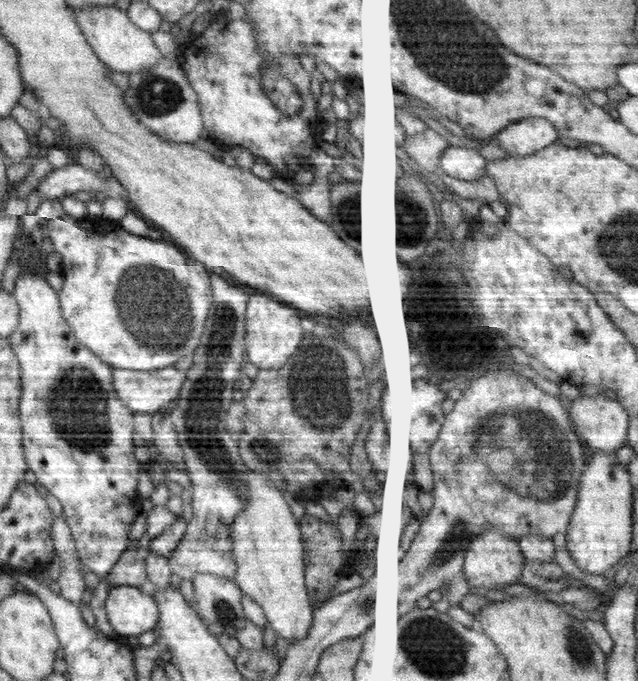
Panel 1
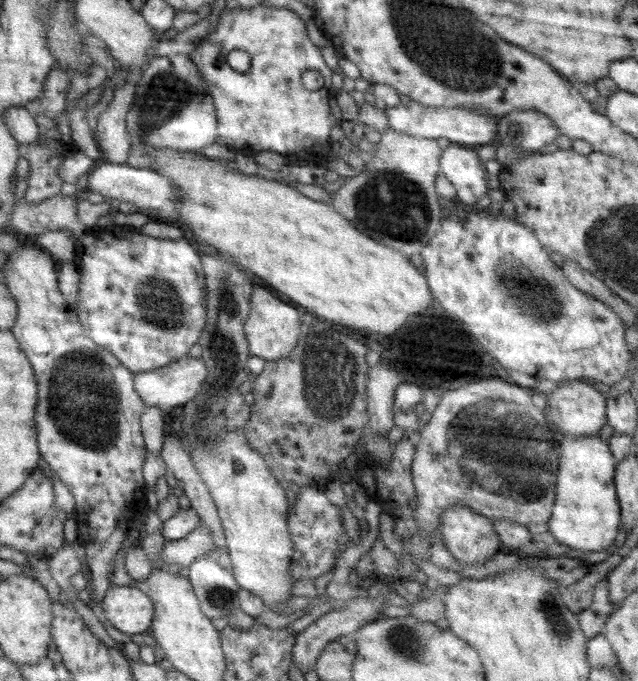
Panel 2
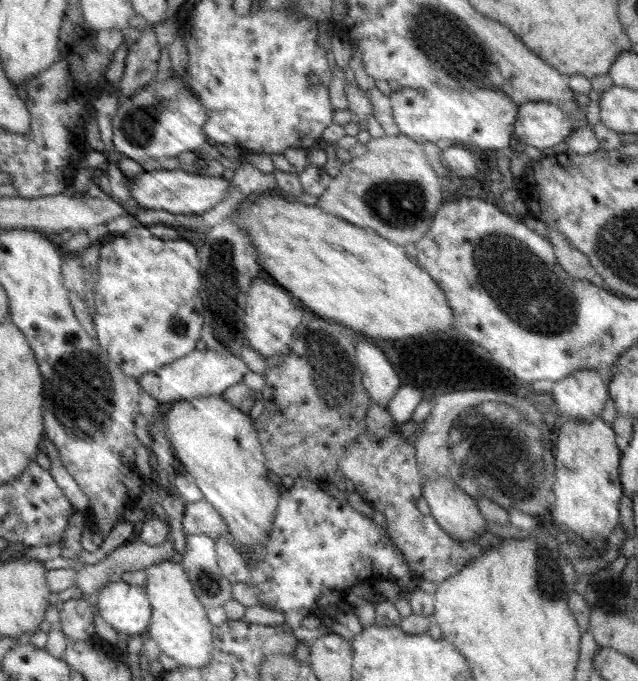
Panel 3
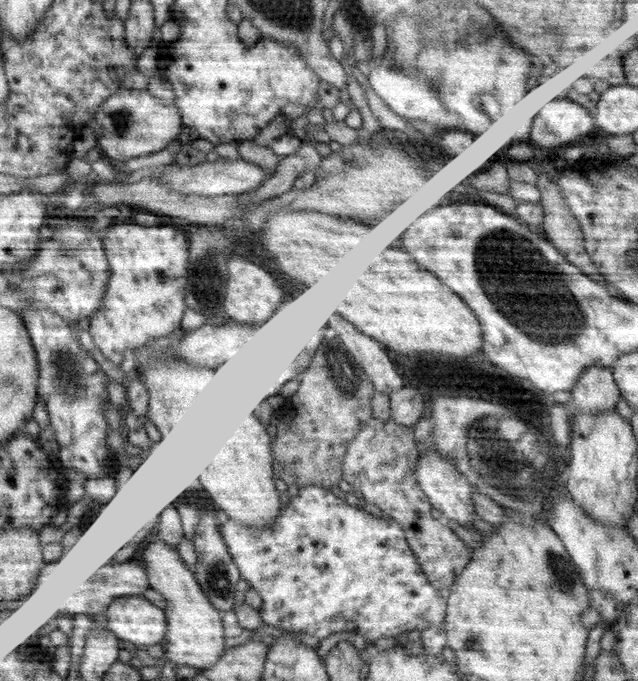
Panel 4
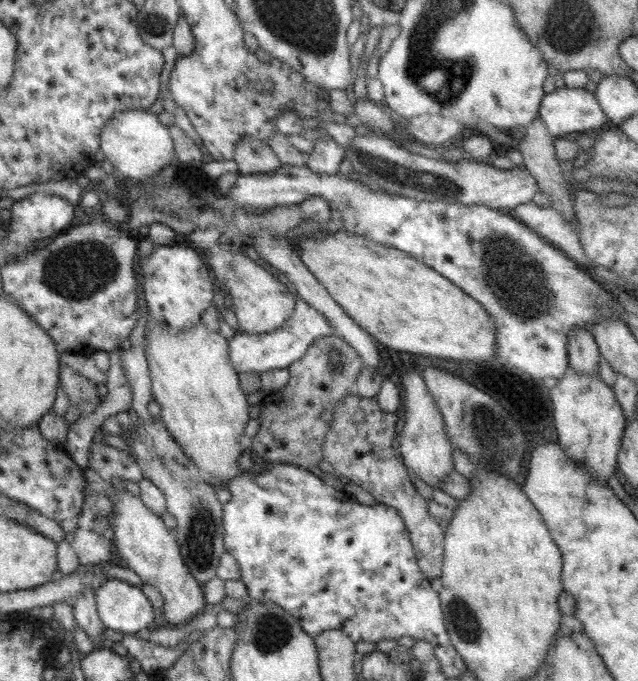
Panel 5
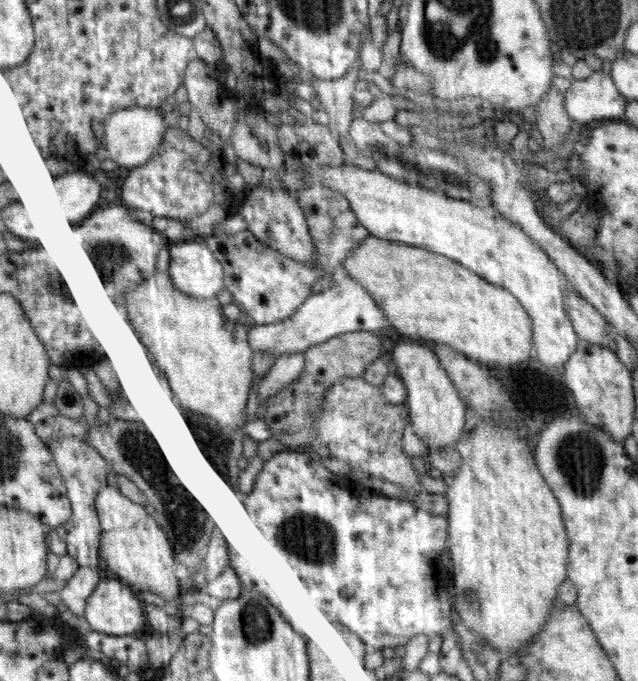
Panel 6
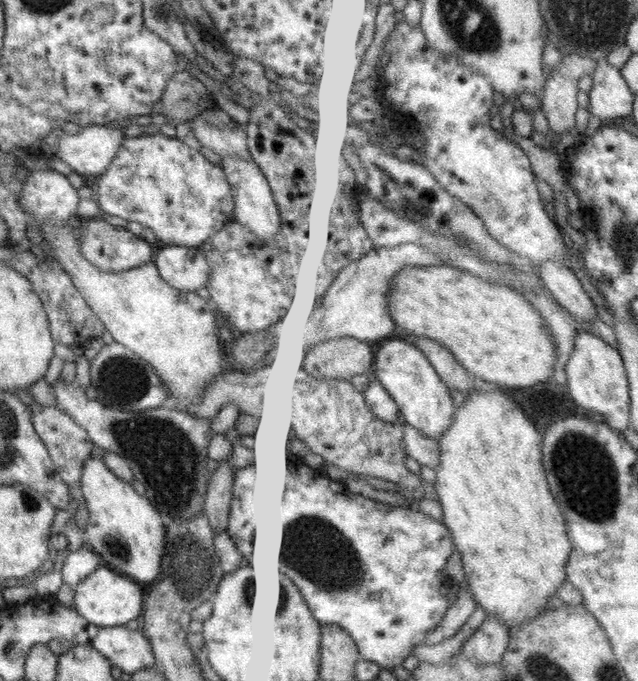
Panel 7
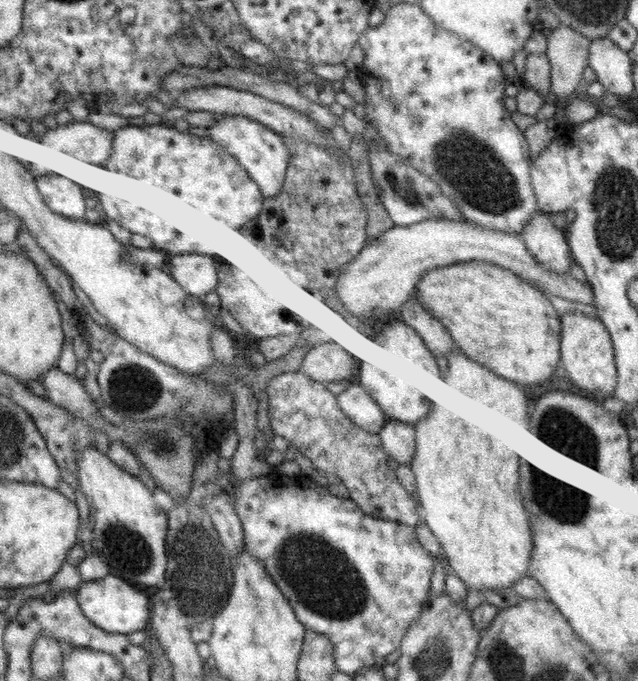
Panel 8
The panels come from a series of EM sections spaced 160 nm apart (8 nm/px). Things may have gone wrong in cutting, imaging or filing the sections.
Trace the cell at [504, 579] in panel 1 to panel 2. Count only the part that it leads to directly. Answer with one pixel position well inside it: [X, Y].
[470, 538]

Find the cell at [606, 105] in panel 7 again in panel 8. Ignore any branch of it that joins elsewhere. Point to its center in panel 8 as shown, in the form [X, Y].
[614, 69]

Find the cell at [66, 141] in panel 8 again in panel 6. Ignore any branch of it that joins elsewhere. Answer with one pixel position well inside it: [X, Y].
[132, 136]

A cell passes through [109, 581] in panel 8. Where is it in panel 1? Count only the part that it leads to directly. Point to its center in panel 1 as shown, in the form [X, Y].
[131, 610]

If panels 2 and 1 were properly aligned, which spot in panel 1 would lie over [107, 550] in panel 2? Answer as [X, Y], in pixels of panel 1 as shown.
[103, 551]

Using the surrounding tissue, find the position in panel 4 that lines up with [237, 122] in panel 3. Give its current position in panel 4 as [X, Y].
[225, 110]

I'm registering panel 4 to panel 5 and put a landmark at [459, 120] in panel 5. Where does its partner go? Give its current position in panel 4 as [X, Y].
[450, 111]

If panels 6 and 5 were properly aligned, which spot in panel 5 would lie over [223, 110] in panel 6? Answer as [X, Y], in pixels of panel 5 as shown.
[210, 118]

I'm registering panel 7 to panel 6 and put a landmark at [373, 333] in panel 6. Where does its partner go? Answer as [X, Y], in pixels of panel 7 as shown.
[366, 344]

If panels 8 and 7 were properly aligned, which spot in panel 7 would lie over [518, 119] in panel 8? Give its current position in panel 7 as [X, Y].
[523, 131]

